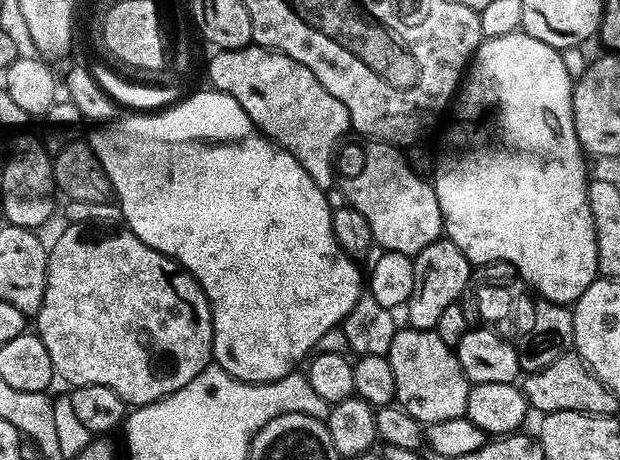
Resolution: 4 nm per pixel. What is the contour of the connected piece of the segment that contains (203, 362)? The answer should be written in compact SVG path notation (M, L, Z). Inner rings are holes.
M70 224L65 228L67 230L55 240L54 246L52 242L48 250L44 300L36 315L36 332L44 340L44 348L48 348L48 356L52 356L55 375L61 381L63 378L70 382L71 387L104 384L104 388L112 388L112 392L119 394L134 408L146 406L149 402L159 402L161 398L167 398L169 394L184 388L184 384L200 376L200 372L211 365L214 356L214 325L210 305L198 281L179 262L144 244L144 240L140 240L128 228L99 228L94 224Z

